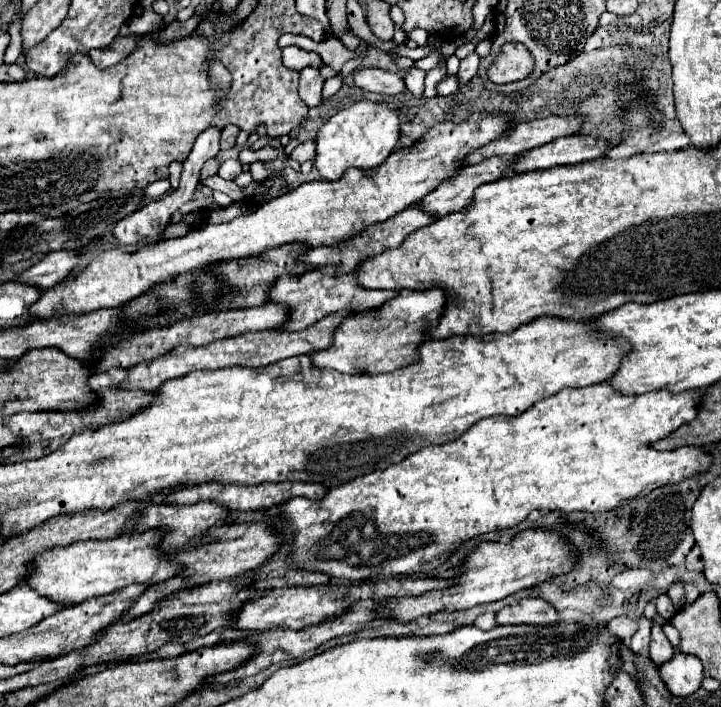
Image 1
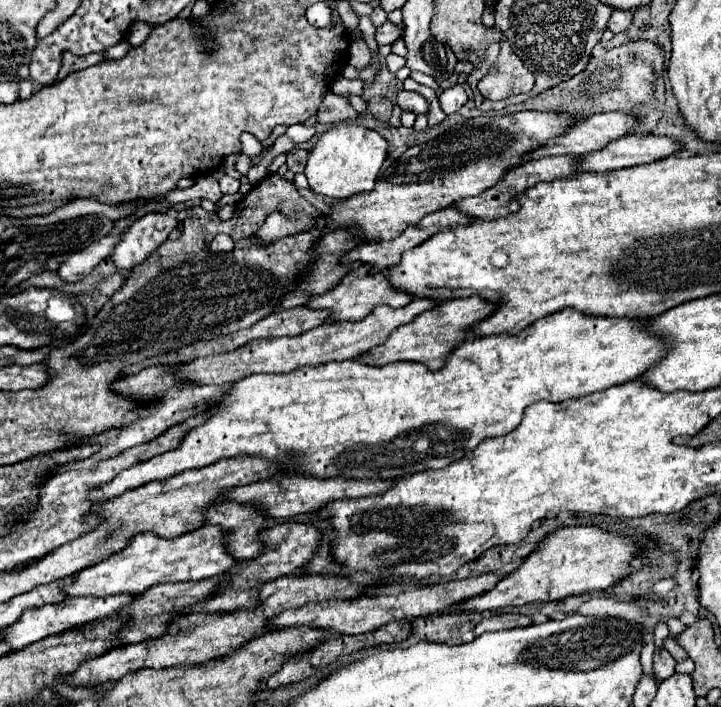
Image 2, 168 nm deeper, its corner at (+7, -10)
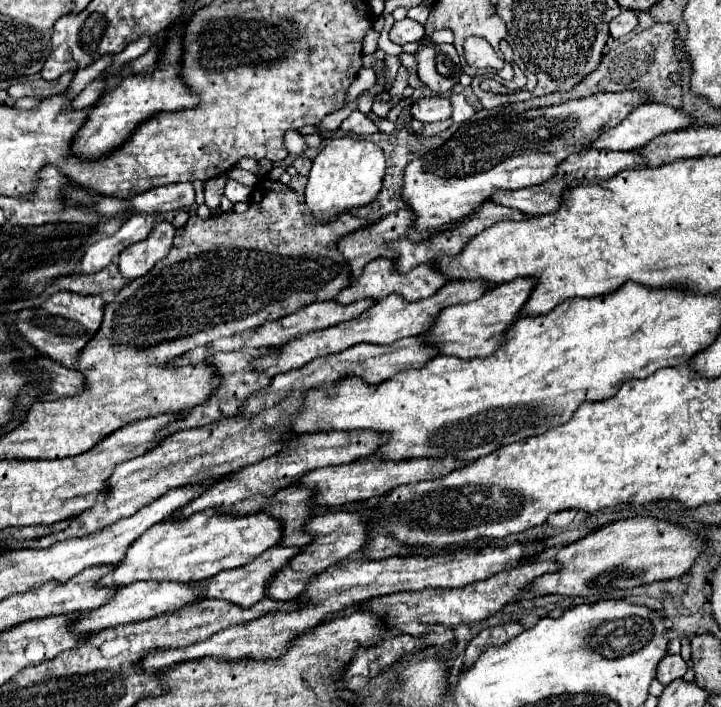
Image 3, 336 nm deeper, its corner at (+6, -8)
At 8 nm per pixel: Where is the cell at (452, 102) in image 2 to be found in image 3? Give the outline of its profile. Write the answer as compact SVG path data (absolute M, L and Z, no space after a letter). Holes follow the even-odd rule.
M450 94L450 96L452 96L452 106L454 106L454 112L452 112L454 122L466 122L468 118L474 116L474 108L466 102L462 94Z

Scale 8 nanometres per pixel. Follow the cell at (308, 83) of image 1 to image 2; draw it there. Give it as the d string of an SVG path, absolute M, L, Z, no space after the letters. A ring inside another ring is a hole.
M327 90L321 98L321 106L317 110L317 122L321 124L331 124L331 122L341 122L347 118L355 118L357 112L349 106L349 102L331 90Z

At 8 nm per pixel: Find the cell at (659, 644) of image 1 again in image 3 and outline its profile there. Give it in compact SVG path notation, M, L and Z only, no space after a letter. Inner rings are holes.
M666 654L666 658L660 662L658 666L658 674L656 674L656 680L664 686L668 686L672 680L676 678L682 678L686 674L688 666L686 662L682 660L682 656L674 656L674 654Z

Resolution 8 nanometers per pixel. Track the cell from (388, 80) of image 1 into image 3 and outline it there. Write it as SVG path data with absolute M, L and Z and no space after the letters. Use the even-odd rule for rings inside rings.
M432 96L432 98L420 98L412 104L412 118L420 120L420 122L440 122L440 120L448 120L452 116L452 104L450 98L440 98L440 96Z

